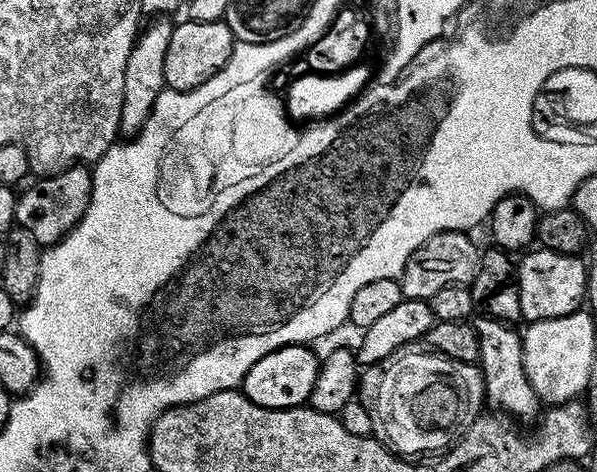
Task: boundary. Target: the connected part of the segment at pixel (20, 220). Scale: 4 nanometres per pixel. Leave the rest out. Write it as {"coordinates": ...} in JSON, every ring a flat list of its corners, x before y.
{"coordinates":[[72,165,65,168,64,171,56,171,54,175,44,175,36,178,37,181,32,187,24,186,22,188,24,191,21,191,17,201,16,224,28,230,43,249,60,243,79,224,81,217,85,217,85,209,91,200,91,172,92,168,90,166]]}

